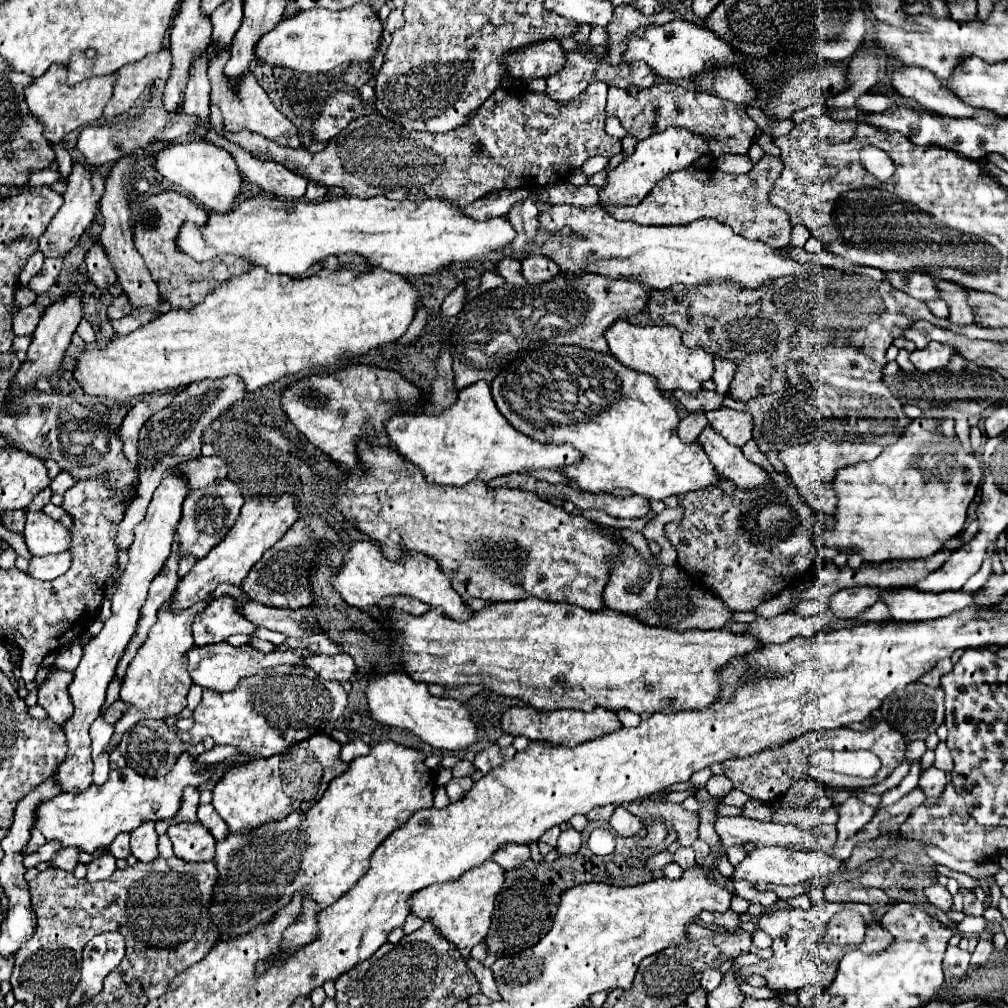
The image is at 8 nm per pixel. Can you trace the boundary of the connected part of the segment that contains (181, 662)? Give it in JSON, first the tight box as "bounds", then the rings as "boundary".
{"bounds":[106,599,208,753],"boundary":[[[208,599],[202,603],[196,603],[190,609],[184,609],[180,613],[172,613],[168,609],[168,603],[164,603],[160,607],[156,625],[150,629],[148,639],[142,643],[136,657],[128,665],[128,671],[126,671],[126,677],[122,683],[122,691],[120,691],[120,699],[124,703],[130,703],[130,707],[114,723],[114,735],[106,747],[108,753],[112,753],[118,747],[122,735],[130,727],[134,727],[138,721],[164,719],[168,715],[178,715],[186,707],[186,695],[188,695],[188,689],[192,685],[192,679],[188,679],[188,669],[186,669],[188,667],[186,653],[194,647],[190,627],[192,627],[194,617],[206,607],[206,603],[208,603]]]}

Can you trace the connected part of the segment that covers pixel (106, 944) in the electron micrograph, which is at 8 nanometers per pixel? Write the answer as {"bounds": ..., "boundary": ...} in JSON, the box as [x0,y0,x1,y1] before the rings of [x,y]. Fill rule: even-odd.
{"bounds":[70,933,124,1007],"boundary":[[[100,933],[90,939],[82,953],[82,977],[70,995],[70,1007],[88,1003],[102,991],[102,979],[118,967],[124,957],[124,937],[120,933]]]}

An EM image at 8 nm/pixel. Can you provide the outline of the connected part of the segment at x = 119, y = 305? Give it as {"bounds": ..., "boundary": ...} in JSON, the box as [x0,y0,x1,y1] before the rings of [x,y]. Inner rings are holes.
{"bounds":[108,293,134,319],"boundary":[[[122,293],[120,297],[116,297],[114,299],[114,303],[110,305],[110,309],[108,309],[108,317],[110,319],[122,319],[122,317],[126,317],[126,315],[130,315],[134,311],[134,305],[128,301],[128,297]]]}

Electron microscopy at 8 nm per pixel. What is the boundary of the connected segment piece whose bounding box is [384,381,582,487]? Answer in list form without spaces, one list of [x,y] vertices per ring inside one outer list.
[[[486,381],[462,389],[456,403],[440,413],[396,413],[384,425],[394,451],[420,467],[432,485],[464,487],[474,479],[488,483],[494,477],[508,473],[532,469],[558,471],[582,457],[570,443],[542,445],[512,429],[506,423],[506,417],[496,409]]]

